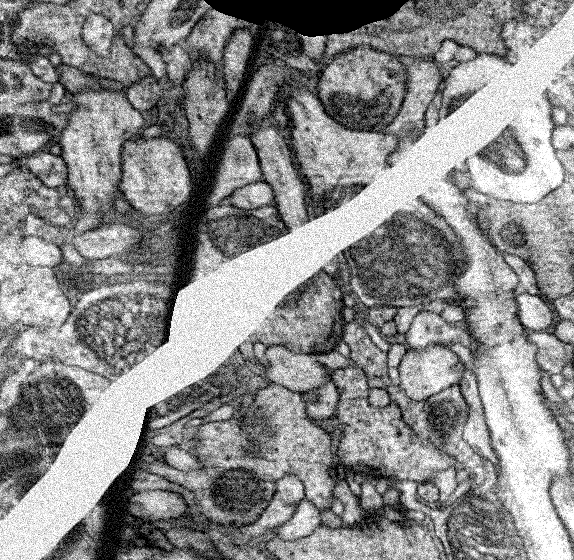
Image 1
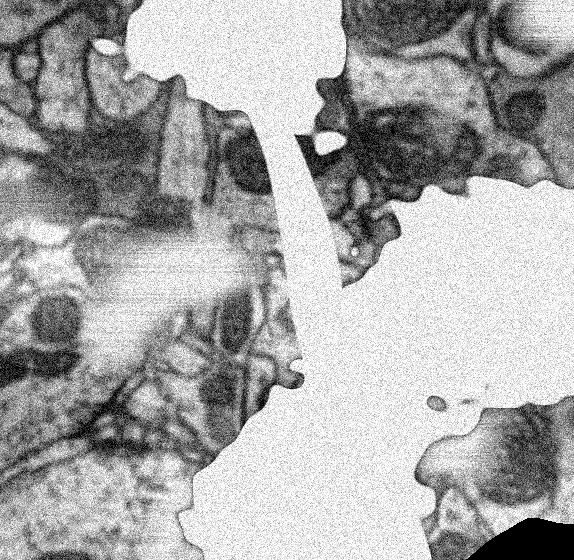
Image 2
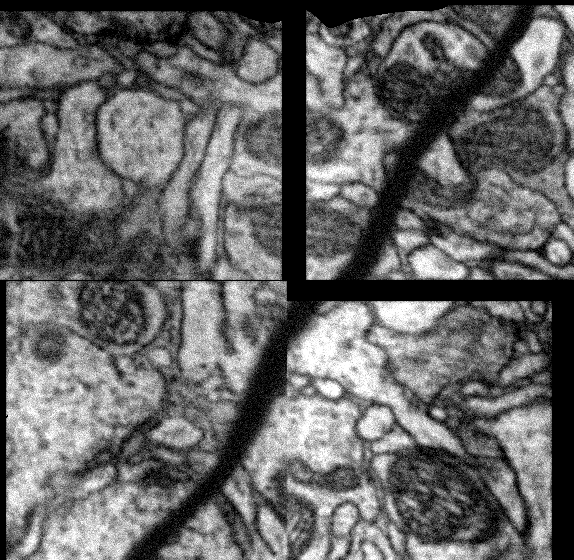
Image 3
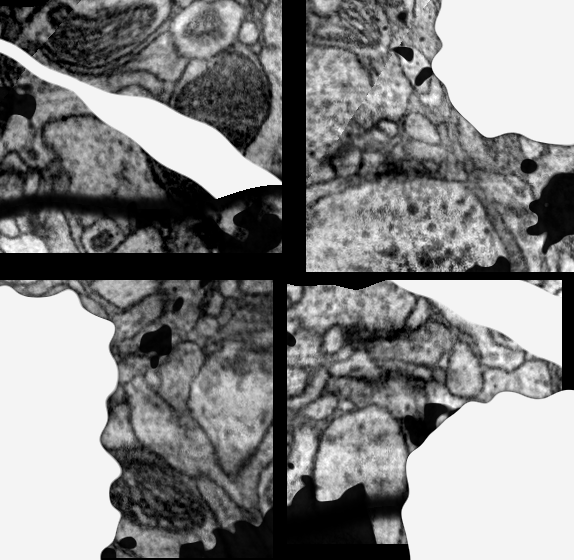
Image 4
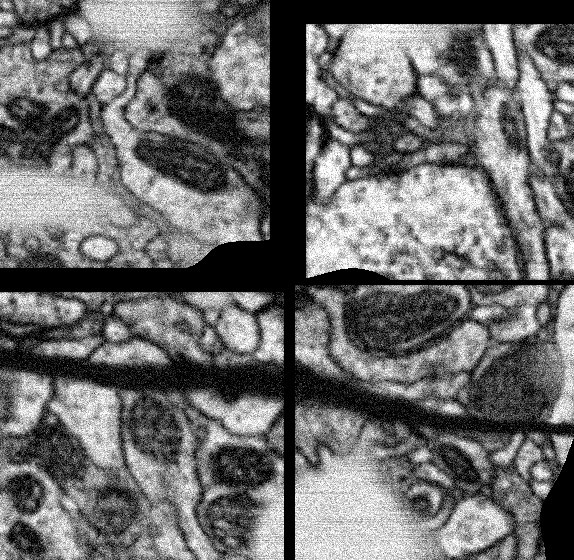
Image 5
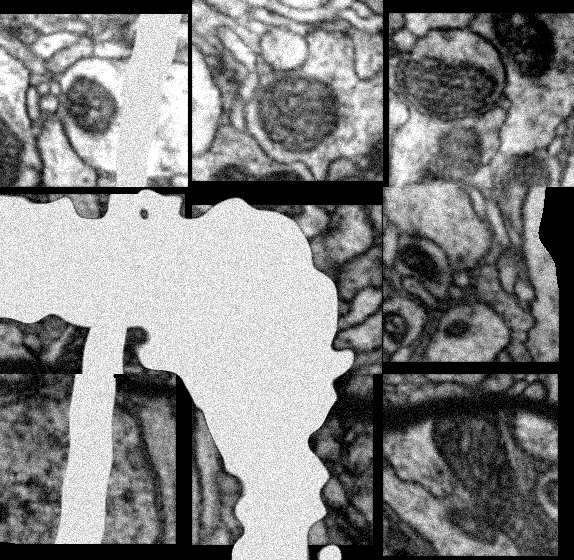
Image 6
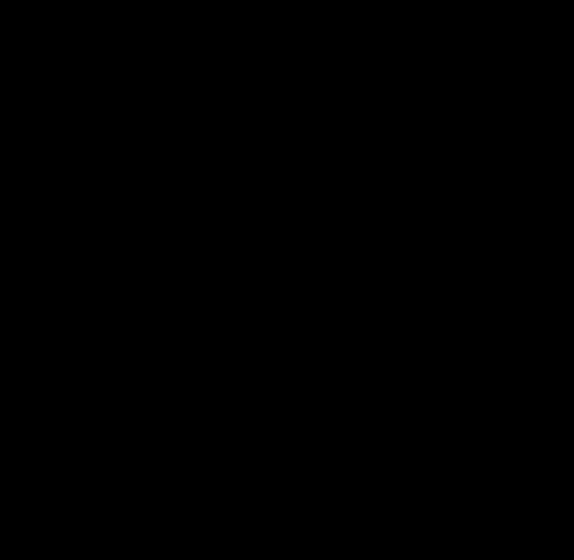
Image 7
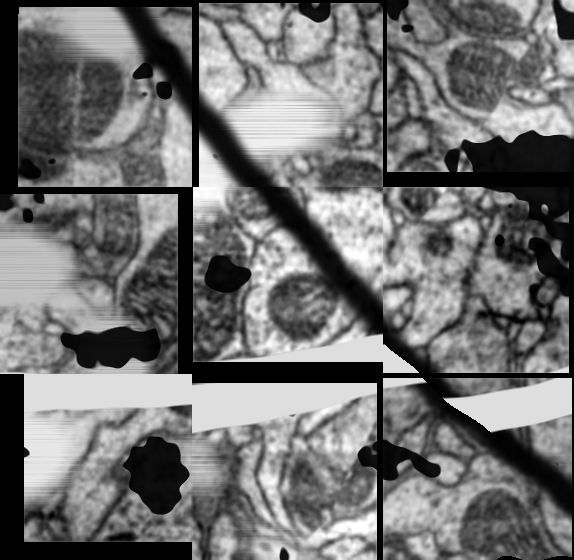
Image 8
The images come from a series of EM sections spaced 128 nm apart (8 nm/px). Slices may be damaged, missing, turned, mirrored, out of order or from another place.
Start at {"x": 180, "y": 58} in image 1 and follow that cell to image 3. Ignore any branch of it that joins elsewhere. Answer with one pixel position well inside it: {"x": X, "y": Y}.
{"x": 353, "y": 139}

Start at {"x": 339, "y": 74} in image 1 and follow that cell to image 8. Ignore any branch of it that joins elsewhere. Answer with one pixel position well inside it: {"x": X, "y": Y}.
{"x": 491, "y": 0}

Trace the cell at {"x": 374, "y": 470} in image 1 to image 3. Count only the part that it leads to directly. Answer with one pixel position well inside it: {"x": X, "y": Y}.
{"x": 319, "y": 346}

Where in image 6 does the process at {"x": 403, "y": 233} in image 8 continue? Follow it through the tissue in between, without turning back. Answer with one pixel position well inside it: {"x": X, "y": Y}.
{"x": 364, "y": 339}

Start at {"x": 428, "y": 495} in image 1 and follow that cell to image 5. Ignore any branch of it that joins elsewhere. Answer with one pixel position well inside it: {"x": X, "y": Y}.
{"x": 108, "y": 85}

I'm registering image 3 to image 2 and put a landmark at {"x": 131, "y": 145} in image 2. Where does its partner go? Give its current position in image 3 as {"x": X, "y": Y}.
{"x": 148, "y": 204}

